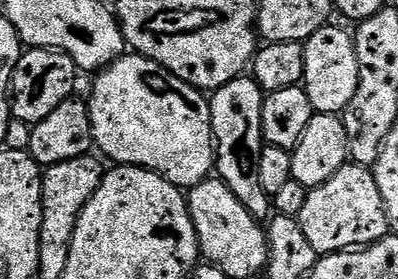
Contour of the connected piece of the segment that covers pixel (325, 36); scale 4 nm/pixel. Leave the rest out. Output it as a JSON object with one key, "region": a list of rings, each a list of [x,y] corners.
{"region":[[[328,25],[317,29],[317,33],[313,33],[313,37],[309,37],[303,44],[305,73],[301,86],[309,97],[312,112],[342,116],[349,101],[353,101],[353,93],[357,93],[359,66],[354,34],[343,27],[335,26]]]}

